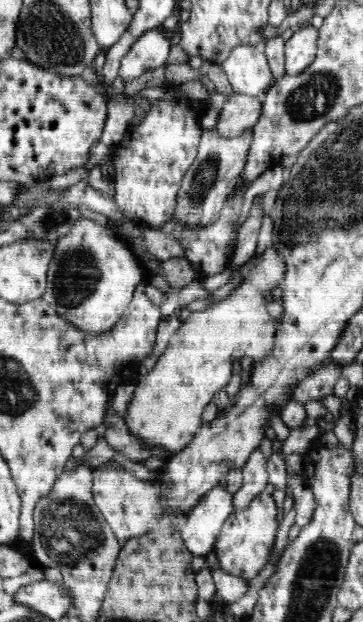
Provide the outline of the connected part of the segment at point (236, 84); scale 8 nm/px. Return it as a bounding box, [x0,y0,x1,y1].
[220,46,275,96]

